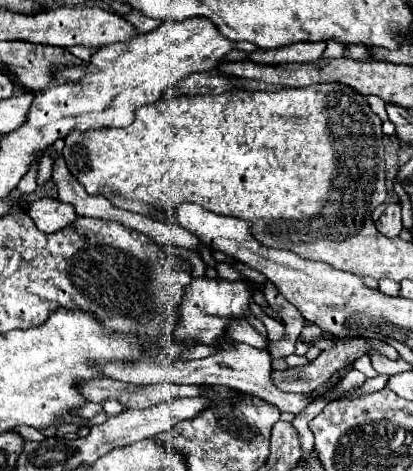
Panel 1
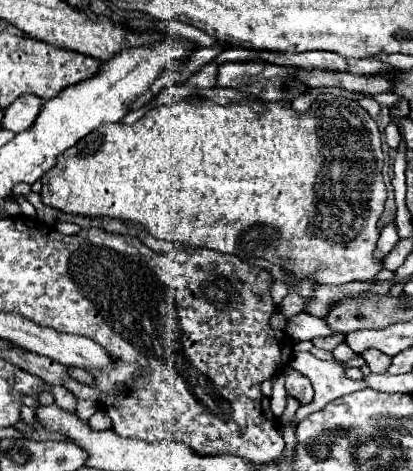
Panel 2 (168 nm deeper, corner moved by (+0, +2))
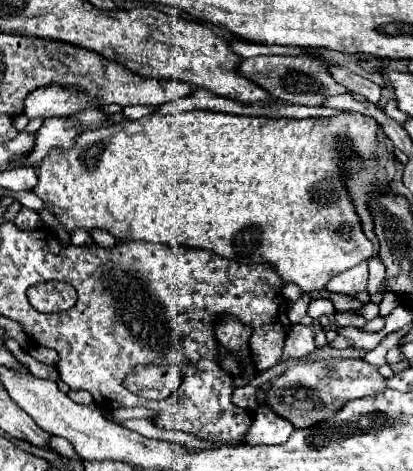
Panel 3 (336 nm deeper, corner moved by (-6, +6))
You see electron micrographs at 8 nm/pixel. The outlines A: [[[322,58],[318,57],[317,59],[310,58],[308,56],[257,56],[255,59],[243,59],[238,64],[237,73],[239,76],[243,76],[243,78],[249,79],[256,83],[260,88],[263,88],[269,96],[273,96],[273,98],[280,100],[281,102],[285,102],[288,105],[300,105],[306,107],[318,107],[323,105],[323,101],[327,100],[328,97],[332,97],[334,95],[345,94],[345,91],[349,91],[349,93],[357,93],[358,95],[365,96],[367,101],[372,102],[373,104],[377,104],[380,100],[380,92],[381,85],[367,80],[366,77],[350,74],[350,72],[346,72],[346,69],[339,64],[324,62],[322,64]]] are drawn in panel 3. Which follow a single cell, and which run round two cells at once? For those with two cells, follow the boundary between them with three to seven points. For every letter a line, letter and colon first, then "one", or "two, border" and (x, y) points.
A: two, border (327, 64), (329, 74), (345, 90)

